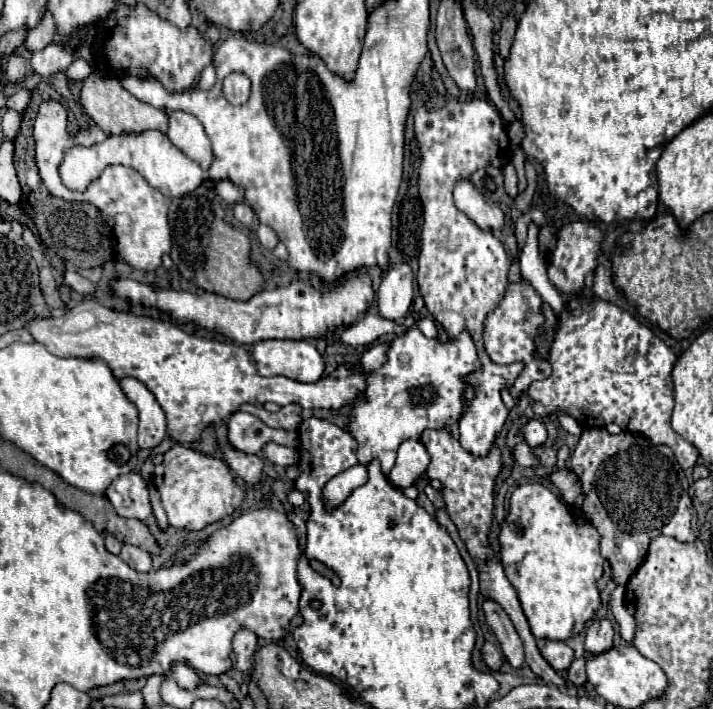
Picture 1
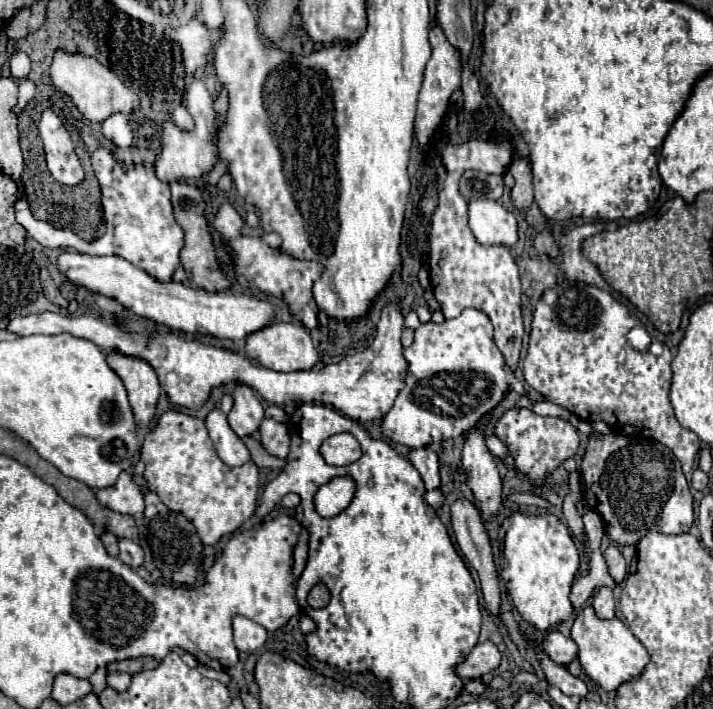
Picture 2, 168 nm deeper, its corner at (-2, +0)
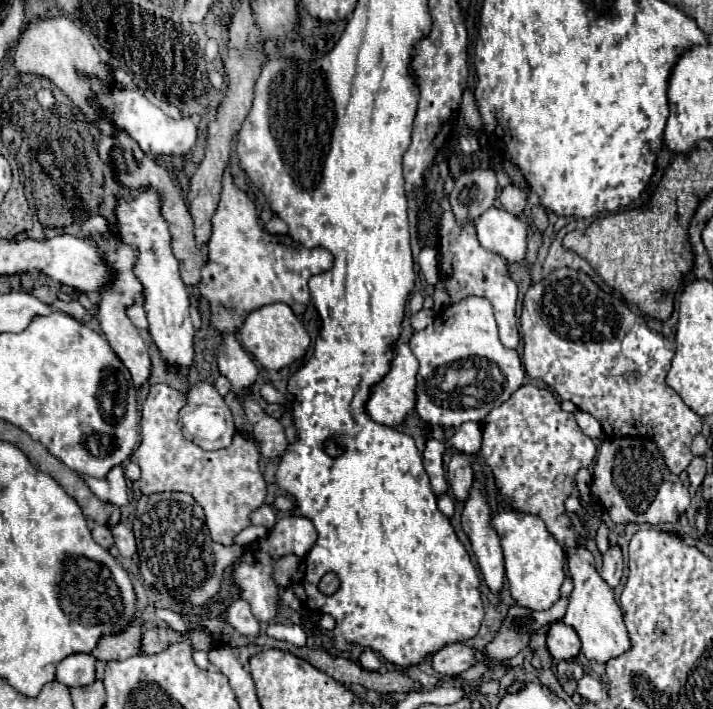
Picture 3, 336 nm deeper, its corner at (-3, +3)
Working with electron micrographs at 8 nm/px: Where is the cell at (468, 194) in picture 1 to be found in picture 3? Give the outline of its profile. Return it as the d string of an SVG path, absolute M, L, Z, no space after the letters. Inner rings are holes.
M489 208L475 220L475 228L477 228L477 238L485 250L503 256L507 262L521 262L525 258L527 224L523 220L519 220L517 216L509 214L503 208Z

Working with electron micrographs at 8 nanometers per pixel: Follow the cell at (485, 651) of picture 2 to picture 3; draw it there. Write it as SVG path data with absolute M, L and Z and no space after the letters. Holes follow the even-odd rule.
M451 644L431 656L431 664L439 674L459 676L477 664L475 652L467 644Z

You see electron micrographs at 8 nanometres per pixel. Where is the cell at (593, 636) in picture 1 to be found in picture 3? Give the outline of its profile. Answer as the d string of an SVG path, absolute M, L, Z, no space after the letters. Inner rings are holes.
M611 546L607 550L607 554L603 556L603 568L601 568L601 578L611 586L615 588L621 580L621 574L623 574L623 558L621 558L621 550L619 546Z

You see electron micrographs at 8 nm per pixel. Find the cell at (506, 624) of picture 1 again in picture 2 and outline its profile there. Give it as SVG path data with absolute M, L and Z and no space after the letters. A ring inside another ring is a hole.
M458 499L452 507L452 527L464 557L476 567L482 583L484 599L492 615L500 613L500 589L496 579L496 565L492 557L492 547L488 531L480 519L478 509L468 499Z

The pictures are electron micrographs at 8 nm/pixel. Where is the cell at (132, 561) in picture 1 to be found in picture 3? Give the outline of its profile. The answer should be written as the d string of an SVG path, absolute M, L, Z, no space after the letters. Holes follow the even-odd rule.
M117 524L115 528L111 528L113 538L115 538L115 546L119 550L121 556L125 558L133 558L137 554L137 544L133 538L133 530L127 528L125 524Z

